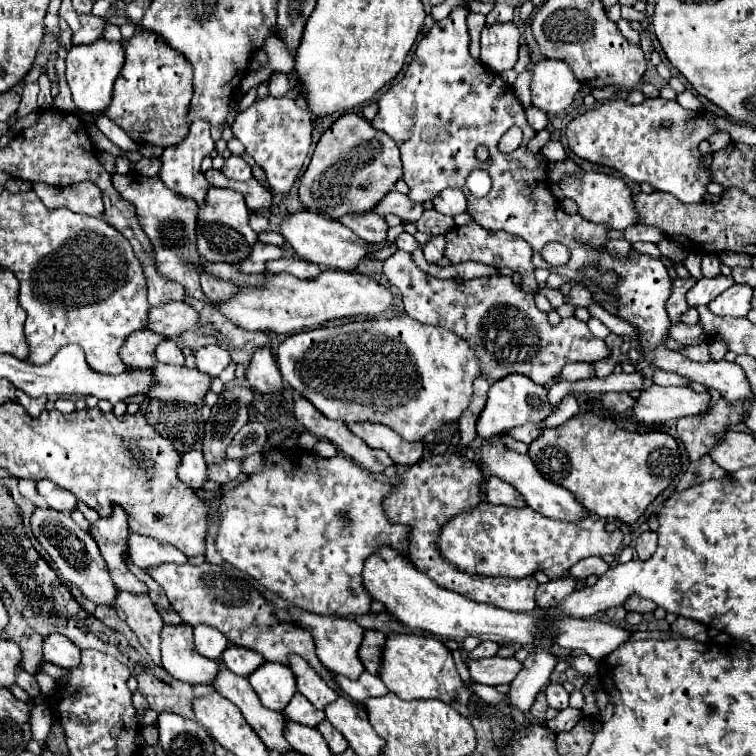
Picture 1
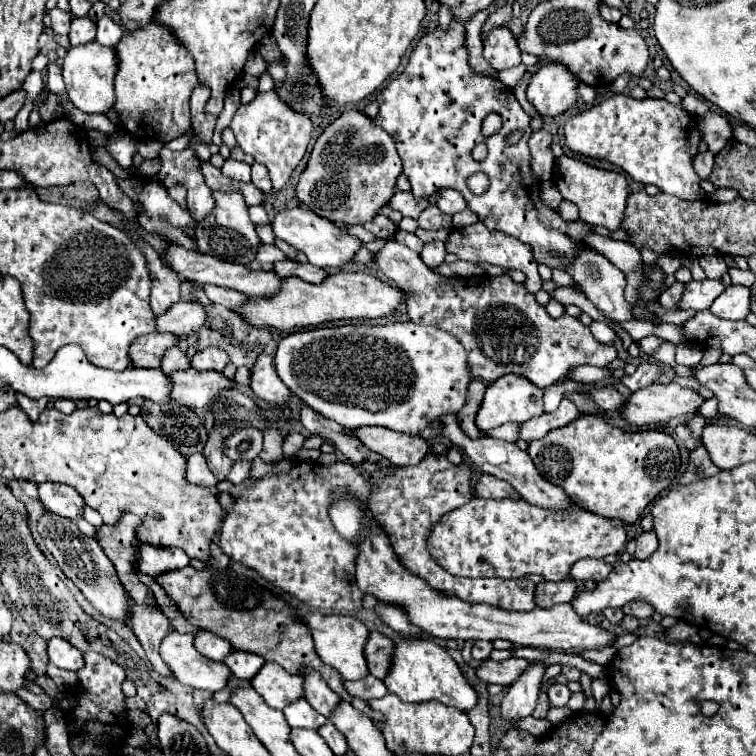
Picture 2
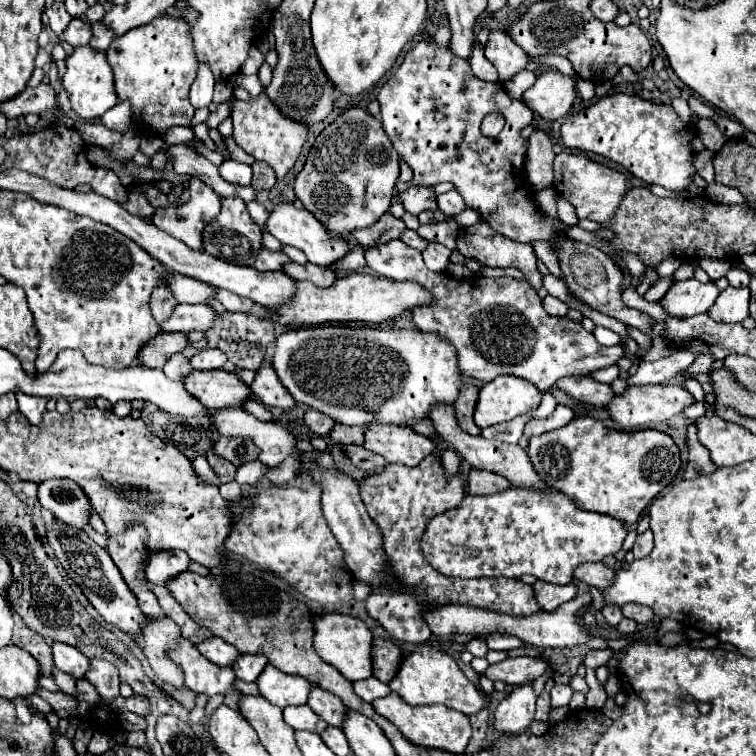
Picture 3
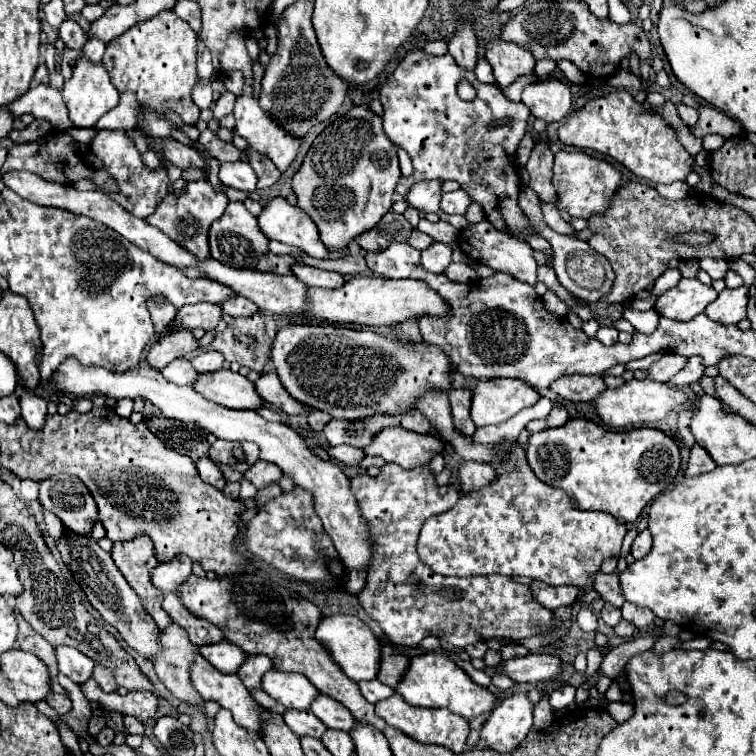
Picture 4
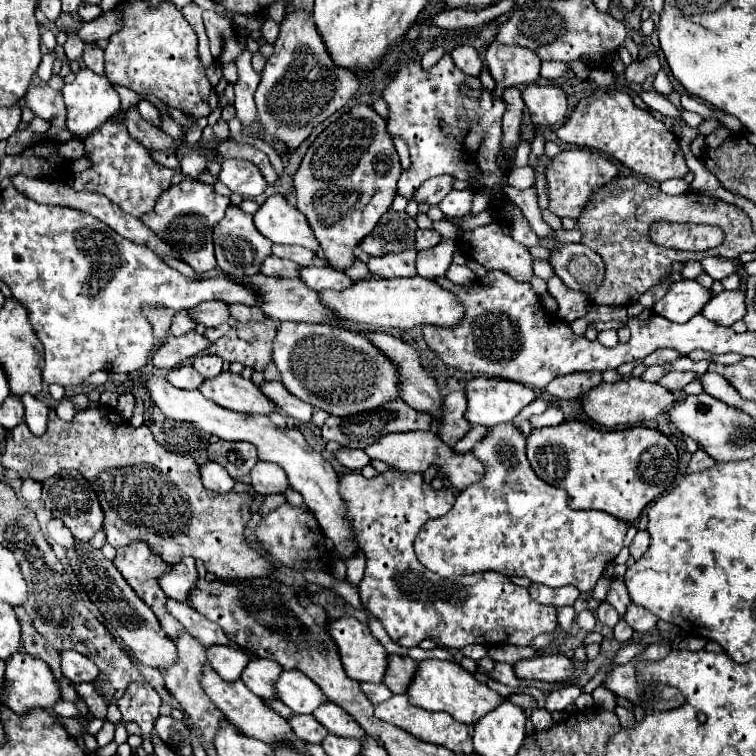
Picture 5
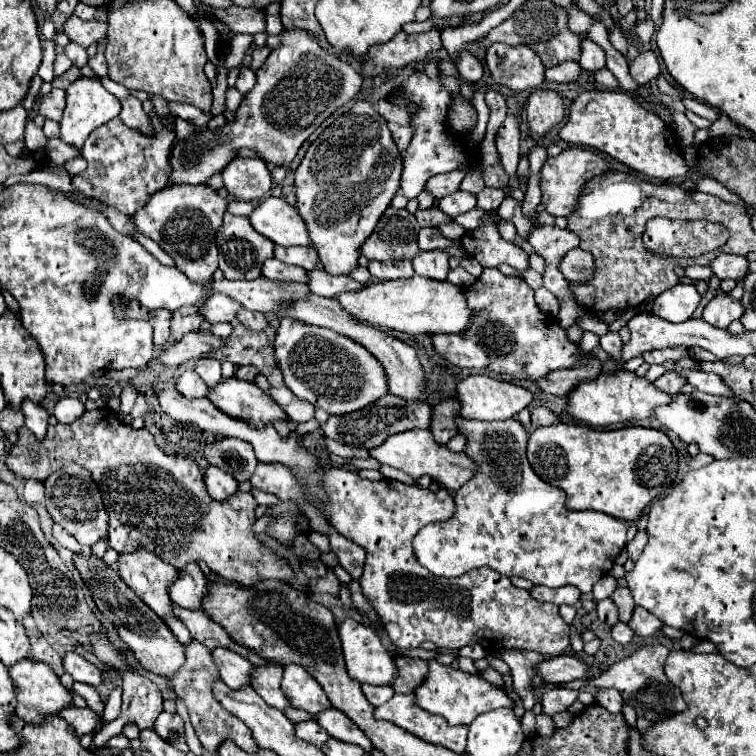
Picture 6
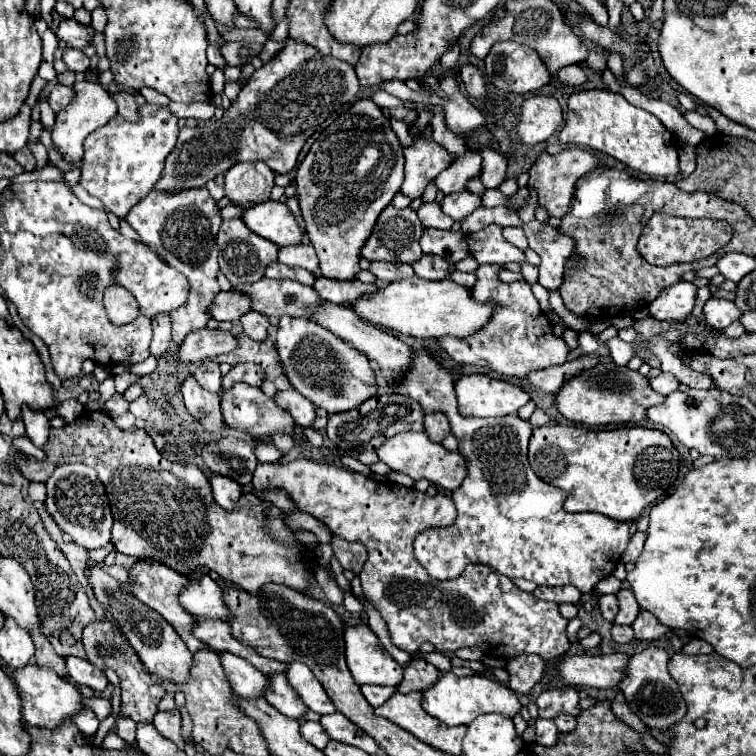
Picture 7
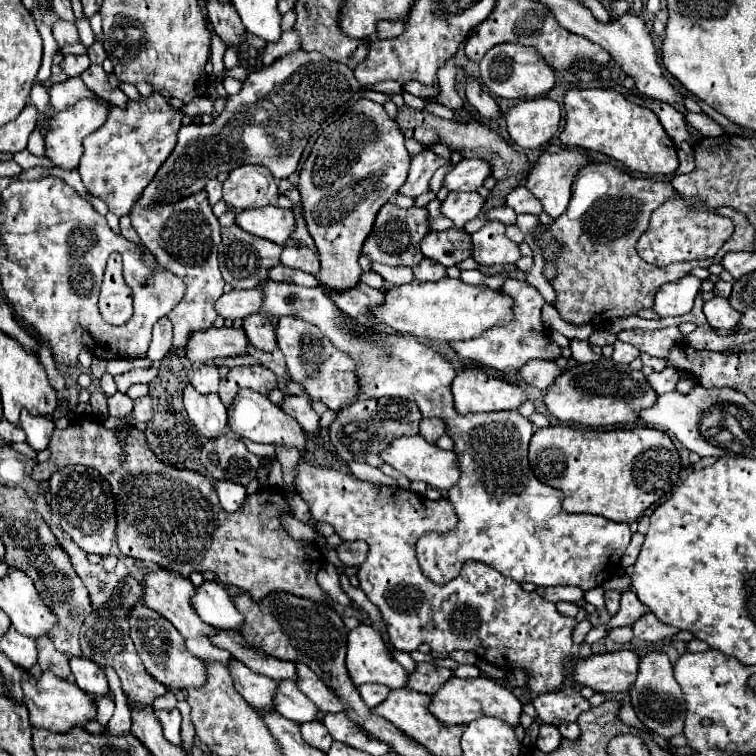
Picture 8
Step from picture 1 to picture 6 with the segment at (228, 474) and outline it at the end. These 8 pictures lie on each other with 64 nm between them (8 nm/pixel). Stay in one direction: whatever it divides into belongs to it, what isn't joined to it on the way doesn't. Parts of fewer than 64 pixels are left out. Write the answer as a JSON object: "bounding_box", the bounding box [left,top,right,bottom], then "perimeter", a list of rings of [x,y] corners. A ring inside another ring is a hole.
{"bounding_box":[250,464,570,658],"perimeter":[[[258,464],[250,478],[250,484],[258,490],[276,494],[280,500],[306,500],[310,506],[324,514],[324,518],[338,534],[360,544],[366,550],[366,564],[364,574],[360,578],[360,586],[364,596],[384,622],[384,628],[396,648],[410,650],[418,648],[424,640],[430,640],[442,652],[460,650],[468,644],[482,644],[482,648],[490,654],[496,654],[500,650],[534,650],[540,652],[544,658],[552,658],[564,654],[564,650],[570,646],[568,624],[560,618],[558,606],[534,600],[530,592],[516,588],[514,584],[510,584],[510,578],[502,576],[500,572],[492,572],[492,568],[474,568],[472,572],[466,572],[458,578],[436,578],[424,566],[418,564],[412,552],[412,538],[426,524],[432,524],[436,520],[450,520],[450,516],[454,516],[456,512],[452,494],[446,488],[430,492],[418,486],[406,486],[402,482],[372,482],[360,478],[356,470],[324,468],[320,486],[326,492],[326,498],[312,500],[312,496],[304,488],[304,482],[284,464]]]}

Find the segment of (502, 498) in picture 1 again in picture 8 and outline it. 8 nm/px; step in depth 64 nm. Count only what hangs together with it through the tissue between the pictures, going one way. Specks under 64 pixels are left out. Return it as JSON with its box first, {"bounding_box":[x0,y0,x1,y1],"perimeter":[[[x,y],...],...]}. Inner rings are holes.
{"bounding_box":[380,436,460,490],"perimeter":[[[404,436],[394,440],[382,454],[380,458],[390,464],[392,468],[396,468],[398,472],[402,472],[408,480],[412,482],[426,482],[432,488],[438,490],[448,490],[452,488],[458,478],[460,478],[460,468],[458,468],[458,458],[452,450],[440,450],[436,444],[428,444],[426,440],[422,440],[420,436]]]}

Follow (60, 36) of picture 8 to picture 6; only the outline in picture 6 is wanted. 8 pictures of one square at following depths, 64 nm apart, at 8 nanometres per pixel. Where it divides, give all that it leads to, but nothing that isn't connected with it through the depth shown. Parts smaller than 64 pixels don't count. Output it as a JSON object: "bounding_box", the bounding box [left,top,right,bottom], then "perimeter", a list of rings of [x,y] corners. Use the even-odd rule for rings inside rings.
{"bounding_box":[62,16,106,48],"perimeter":[[[70,16],[64,22],[62,34],[66,34],[70,42],[76,42],[76,44],[80,44],[84,48],[90,48],[92,44],[96,44],[100,38],[106,36],[106,24],[96,22],[96,20],[84,22],[78,16]]]}

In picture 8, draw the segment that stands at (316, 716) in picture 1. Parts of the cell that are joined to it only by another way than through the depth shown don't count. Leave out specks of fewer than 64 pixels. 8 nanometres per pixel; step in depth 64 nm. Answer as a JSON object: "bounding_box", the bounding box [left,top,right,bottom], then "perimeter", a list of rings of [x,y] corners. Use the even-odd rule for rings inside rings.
{"bounding_box":[300,722,332,752],"perimeter":[[[308,722],[308,724],[302,724],[300,726],[300,734],[304,738],[306,744],[322,750],[322,752],[328,752],[328,748],[332,746],[332,736],[328,736],[326,728],[322,722]]]}

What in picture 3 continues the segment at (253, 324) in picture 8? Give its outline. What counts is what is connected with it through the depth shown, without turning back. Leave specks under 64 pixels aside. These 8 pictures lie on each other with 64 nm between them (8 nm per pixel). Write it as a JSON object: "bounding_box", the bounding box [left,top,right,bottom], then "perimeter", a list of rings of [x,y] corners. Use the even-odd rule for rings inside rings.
{"bounding_box":[216,290,254,314],"perimeter":[[[218,290],[216,300],[220,300],[222,306],[224,306],[228,312],[244,312],[244,314],[250,314],[250,310],[252,310],[252,306],[254,306],[252,300],[242,298],[242,296],[236,296],[234,292],[228,292],[228,290]]]}

